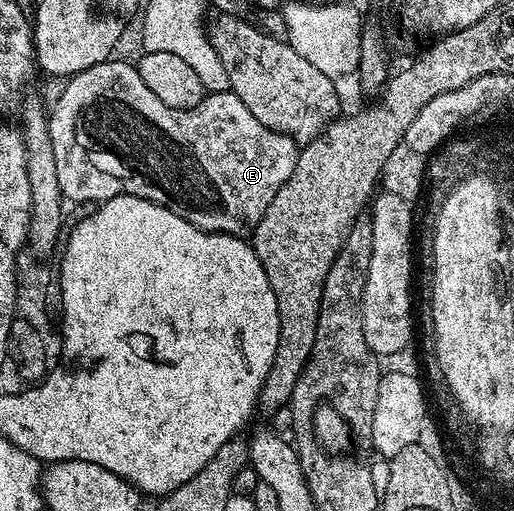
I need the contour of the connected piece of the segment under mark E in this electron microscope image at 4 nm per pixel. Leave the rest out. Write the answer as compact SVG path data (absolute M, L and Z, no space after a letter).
M112 58L75 73L68 77L64 84L65 89L58 94L57 101L53 104L53 112L51 108L48 117L51 150L55 150L55 174L59 174L59 190L66 201L74 200L77 204L92 205L94 202L110 200L116 196L138 196L171 210L171 214L179 214L179 218L187 218L191 226L199 226L205 232L226 232L228 236L241 236L257 227L271 198L275 198L279 186L283 186L283 182L287 182L287 178L291 178L295 170L299 151L297 141L282 132L263 126L263 122L259 122L259 118L255 118L255 114L251 114L251 110L247 110L247 106L243 106L243 102L239 102L237 95L231 91L210 92L202 98L199 106L194 108L172 108L159 102L159 98L155 98L155 94L147 90L147 82L143 82L134 65Z

